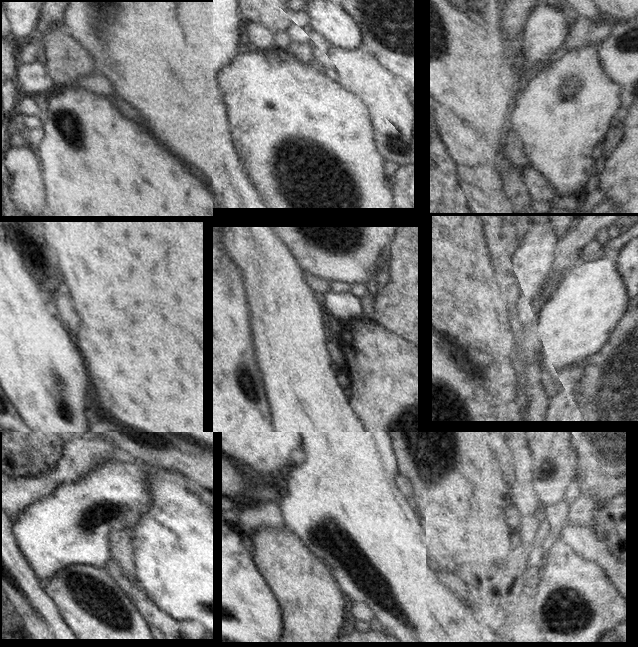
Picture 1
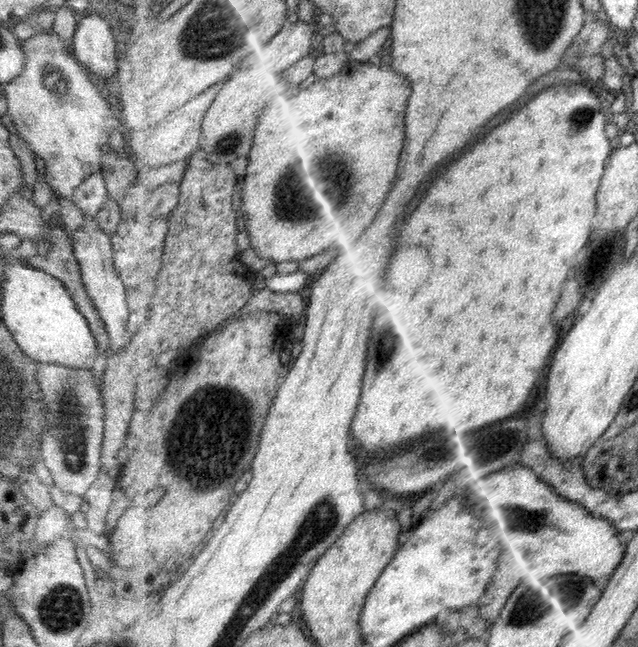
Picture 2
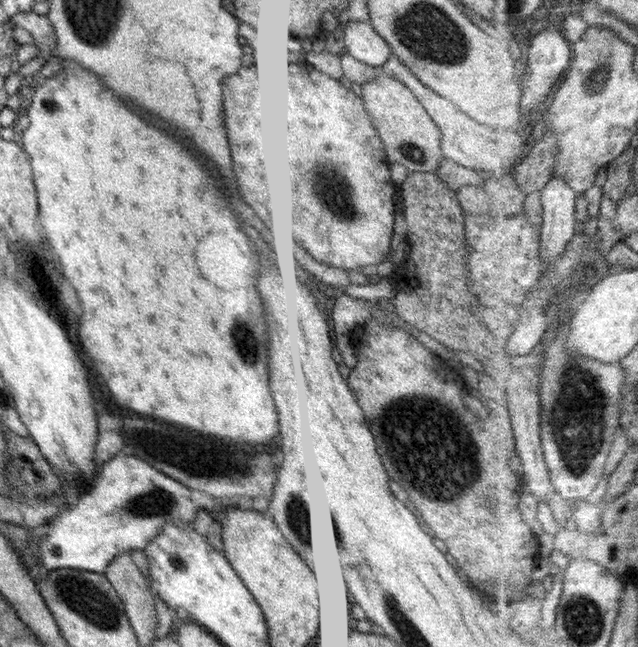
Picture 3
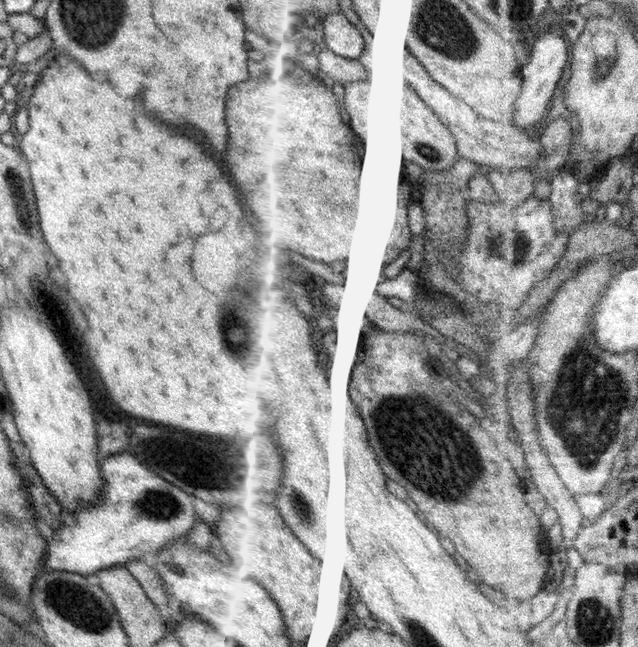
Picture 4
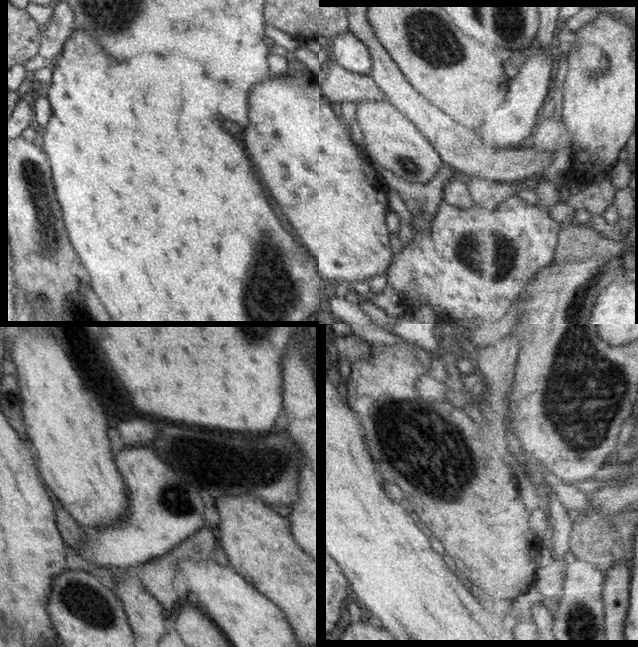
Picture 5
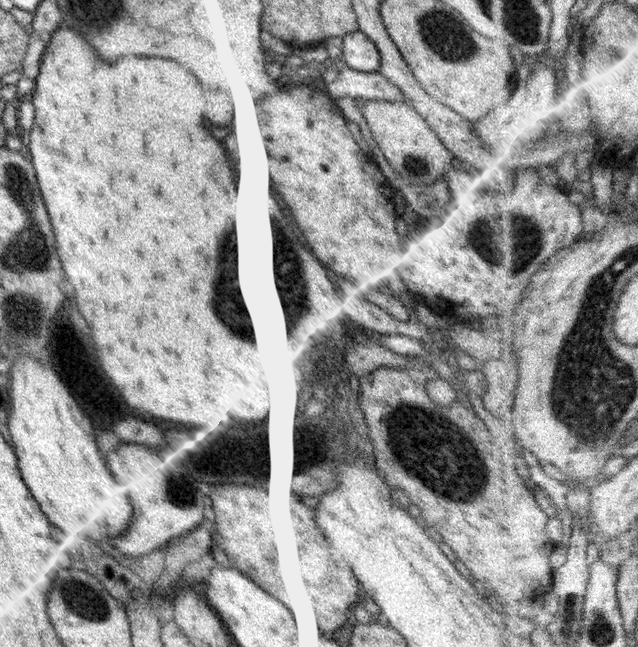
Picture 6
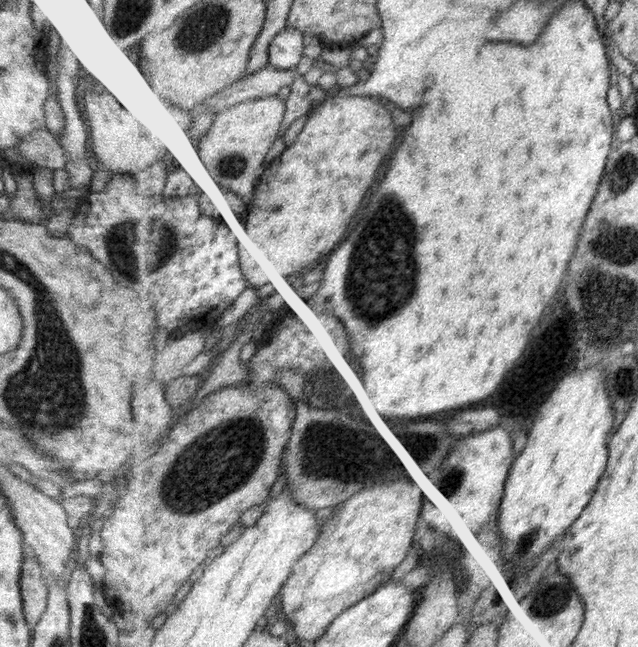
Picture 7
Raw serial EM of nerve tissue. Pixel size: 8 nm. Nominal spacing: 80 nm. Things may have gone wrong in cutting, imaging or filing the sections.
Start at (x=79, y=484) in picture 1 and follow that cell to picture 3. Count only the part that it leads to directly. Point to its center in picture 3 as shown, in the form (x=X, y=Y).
(x=128, y=503)

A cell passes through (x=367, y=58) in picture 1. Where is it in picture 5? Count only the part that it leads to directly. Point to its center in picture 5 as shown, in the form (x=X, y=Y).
(x=391, y=140)

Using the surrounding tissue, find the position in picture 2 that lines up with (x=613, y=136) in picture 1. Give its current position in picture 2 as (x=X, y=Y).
(x=20, y=139)

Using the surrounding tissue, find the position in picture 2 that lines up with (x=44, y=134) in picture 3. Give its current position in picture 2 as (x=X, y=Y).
(x=589, y=140)

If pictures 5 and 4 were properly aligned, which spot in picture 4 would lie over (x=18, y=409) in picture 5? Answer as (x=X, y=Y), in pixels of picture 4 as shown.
(x=11, y=411)

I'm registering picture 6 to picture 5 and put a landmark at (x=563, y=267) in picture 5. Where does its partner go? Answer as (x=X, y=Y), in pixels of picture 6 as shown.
(x=584, y=255)

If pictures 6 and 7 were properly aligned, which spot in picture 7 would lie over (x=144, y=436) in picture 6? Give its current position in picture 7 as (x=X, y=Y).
(x=481, y=426)

